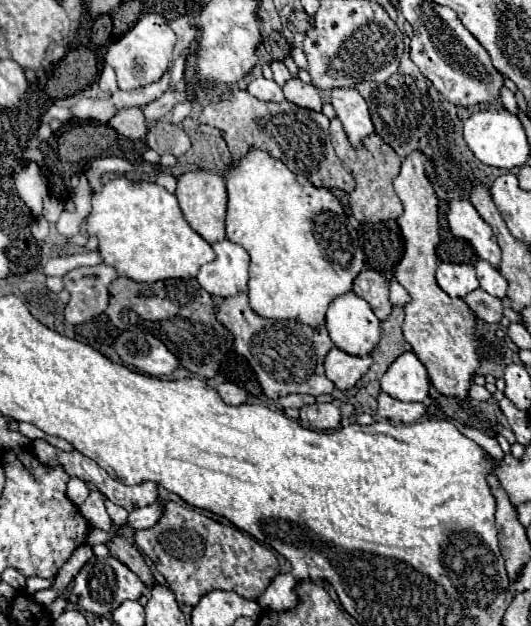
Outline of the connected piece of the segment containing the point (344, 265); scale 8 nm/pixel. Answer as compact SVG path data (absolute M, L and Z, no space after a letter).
M253 149L251 153L247 153L247 157L243 157L239 161L239 165L229 165L229 173L225 177L225 183L227 183L227 193L229 193L229 205L227 205L227 239L241 245L249 257L251 257L251 267L249 267L249 291L247 291L247 297L249 297L249 305L251 309L261 315L261 317L267 317L267 319L295 319L295 321L301 321L313 329L321 329L325 325L325 313L327 313L327 307L329 303L339 297L339 295L345 295L351 291L351 285L355 281L355 277L361 273L361 269L365 267L365 255L363 255L363 249L361 245L357 243L355 239L355 229L349 227L347 223L347 217L343 213L343 207L341 203L337 201L337 197L329 191L329 189L323 189L323 187L313 187L307 177L303 175L295 175L291 173L279 159L273 159L269 153L261 151L261 149Z

